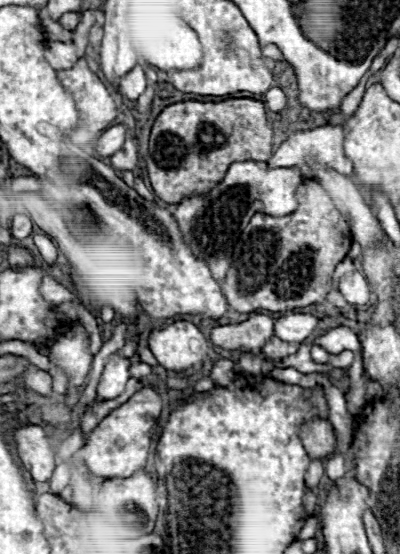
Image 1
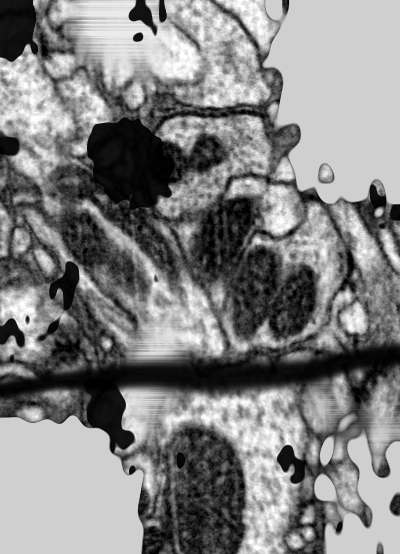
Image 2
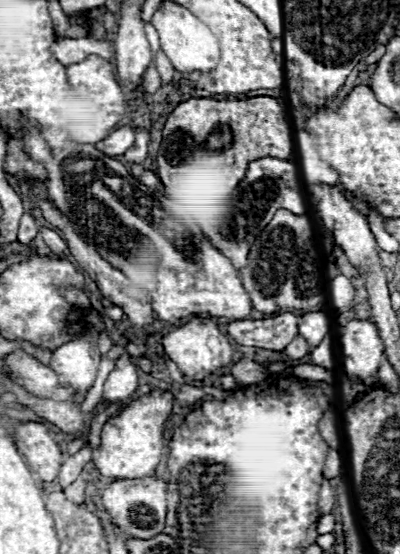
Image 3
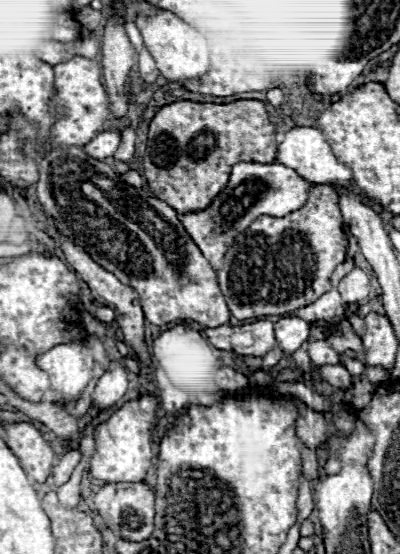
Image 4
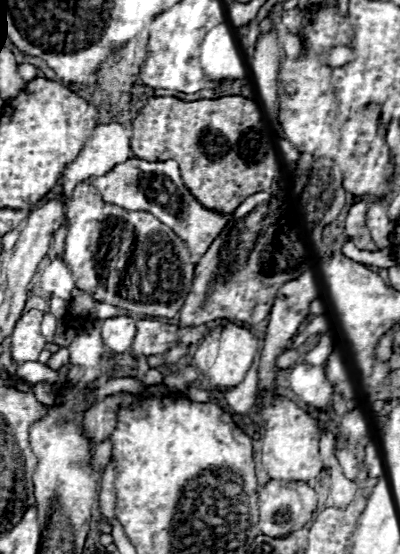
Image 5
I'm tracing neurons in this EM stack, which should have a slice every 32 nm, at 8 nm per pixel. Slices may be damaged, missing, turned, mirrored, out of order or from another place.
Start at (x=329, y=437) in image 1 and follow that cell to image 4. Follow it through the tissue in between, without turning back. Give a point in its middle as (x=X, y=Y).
(x=312, y=428)

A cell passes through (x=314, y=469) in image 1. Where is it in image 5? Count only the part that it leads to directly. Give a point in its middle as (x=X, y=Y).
(x=101, y=454)

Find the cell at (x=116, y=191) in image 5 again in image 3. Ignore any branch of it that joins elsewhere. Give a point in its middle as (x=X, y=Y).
(x=274, y=184)

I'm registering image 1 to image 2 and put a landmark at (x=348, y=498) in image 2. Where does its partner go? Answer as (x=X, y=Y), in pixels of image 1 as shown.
(x=348, y=508)

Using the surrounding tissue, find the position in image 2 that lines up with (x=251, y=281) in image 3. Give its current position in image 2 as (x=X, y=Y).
(x=227, y=320)

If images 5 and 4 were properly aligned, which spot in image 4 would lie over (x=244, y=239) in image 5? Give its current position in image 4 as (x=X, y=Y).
(x=169, y=243)

